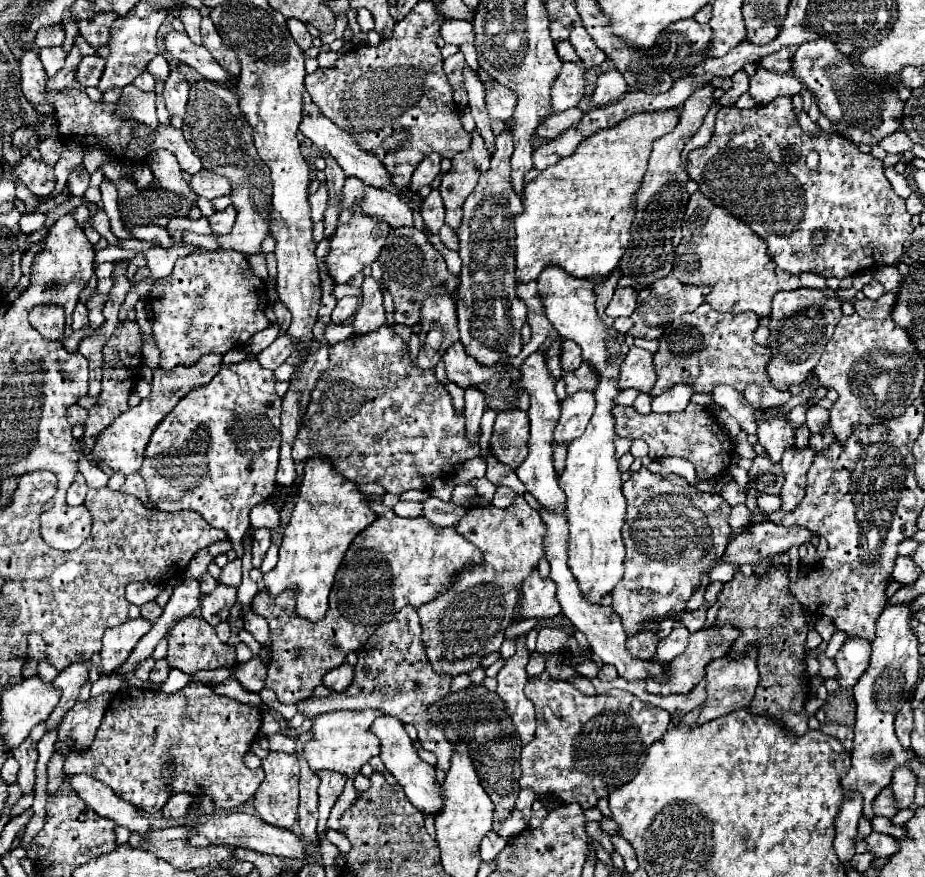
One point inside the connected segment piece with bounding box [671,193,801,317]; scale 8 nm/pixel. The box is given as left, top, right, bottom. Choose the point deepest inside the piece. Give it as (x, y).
(716, 249)

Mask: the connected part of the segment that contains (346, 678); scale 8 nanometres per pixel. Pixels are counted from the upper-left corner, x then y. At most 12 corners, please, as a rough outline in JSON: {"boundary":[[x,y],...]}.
{"boundary":[[353,665],[331,669],[323,685],[337,693],[353,683]]}

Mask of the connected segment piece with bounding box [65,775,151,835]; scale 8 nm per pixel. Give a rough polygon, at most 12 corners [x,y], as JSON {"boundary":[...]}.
{"boundary":[[85,775],[65,777],[101,817],[145,835],[149,819],[105,783]]}

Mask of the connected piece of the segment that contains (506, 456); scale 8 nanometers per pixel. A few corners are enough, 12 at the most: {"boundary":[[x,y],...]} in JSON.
{"boundary":[[501,411],[489,447],[517,469],[527,457],[527,413]]}

